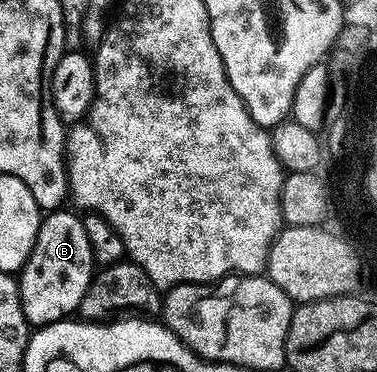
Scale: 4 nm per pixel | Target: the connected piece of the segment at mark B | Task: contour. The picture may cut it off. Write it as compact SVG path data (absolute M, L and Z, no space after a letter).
M50 210L43 215L32 254L28 254L28 262L24 262L16 276L22 309L32 326L73 317L94 279L96 265L88 242L88 230L84 230L82 216L77 211L66 211Z

